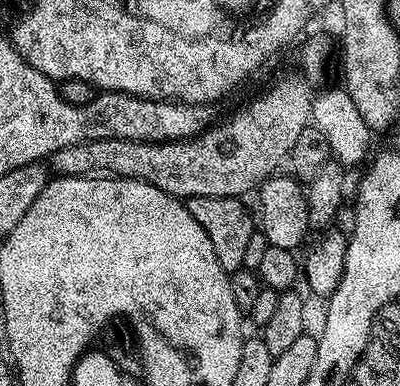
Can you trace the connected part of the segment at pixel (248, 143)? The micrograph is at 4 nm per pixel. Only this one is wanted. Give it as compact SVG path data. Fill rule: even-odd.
M279 77L271 89L260 97L247 101L232 117L216 120L210 129L191 137L187 141L130 141L129 139L97 139L61 147L49 159L49 165L61 177L88 177L89 179L113 179L124 177L134 181L144 181L171 197L238 197L246 198L246 193L258 190L259 186L276 172L279 164L291 156L293 143L297 143L301 131L312 124L311 104L313 90L306 77Z

